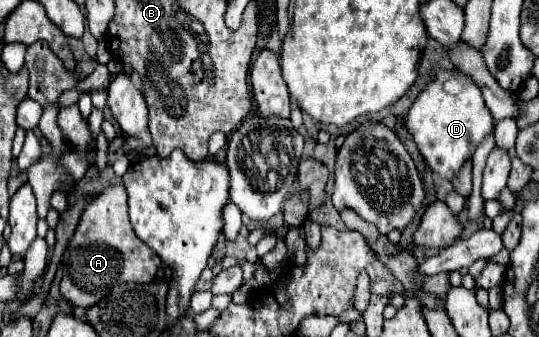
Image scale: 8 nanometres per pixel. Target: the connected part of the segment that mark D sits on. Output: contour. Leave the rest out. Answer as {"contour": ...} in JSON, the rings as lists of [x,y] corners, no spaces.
{"contour":[[[445,70],[439,72],[437,78],[429,82],[427,88],[415,98],[405,114],[405,126],[431,170],[445,180],[453,180],[461,164],[473,156],[475,148],[493,128],[493,116],[485,108],[479,86],[469,76],[459,70]]]}

